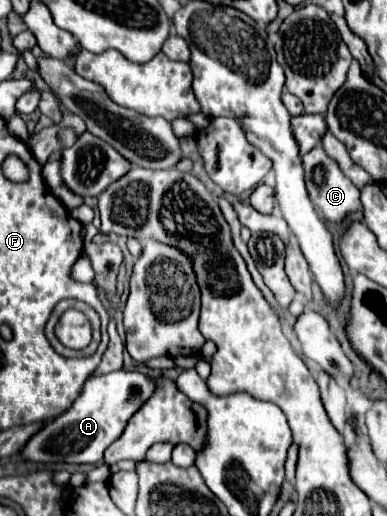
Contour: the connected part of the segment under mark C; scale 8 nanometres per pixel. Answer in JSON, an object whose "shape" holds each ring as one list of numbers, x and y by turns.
{"shape":[[320,143,310,153,306,153,302,157,302,163,304,163,304,171,306,171,306,189,308,189,308,195,310,195,312,203,314,203,314,207,322,213,322,217,326,221,340,223,350,213,360,211,360,197,358,197,360,193,358,193,358,187,342,173,342,169,338,167,338,163,332,157,326,155,326,151,322,149]]}

